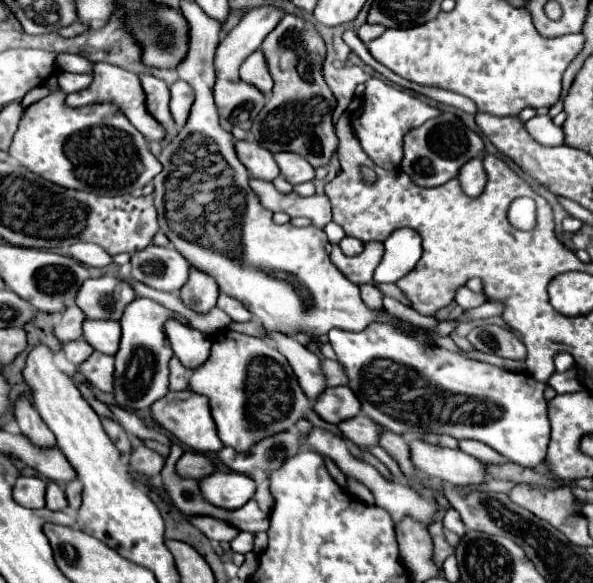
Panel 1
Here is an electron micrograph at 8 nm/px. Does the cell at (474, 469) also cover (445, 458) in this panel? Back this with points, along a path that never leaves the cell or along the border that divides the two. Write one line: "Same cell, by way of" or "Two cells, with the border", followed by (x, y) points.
Same cell, by way of (460, 465)

